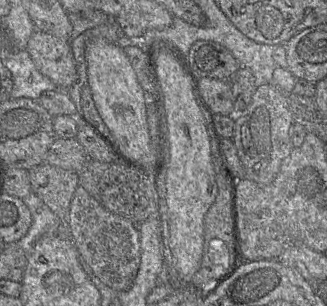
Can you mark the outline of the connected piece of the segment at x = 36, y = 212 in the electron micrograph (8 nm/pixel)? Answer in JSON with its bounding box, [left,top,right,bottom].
[17,192,60,252]

